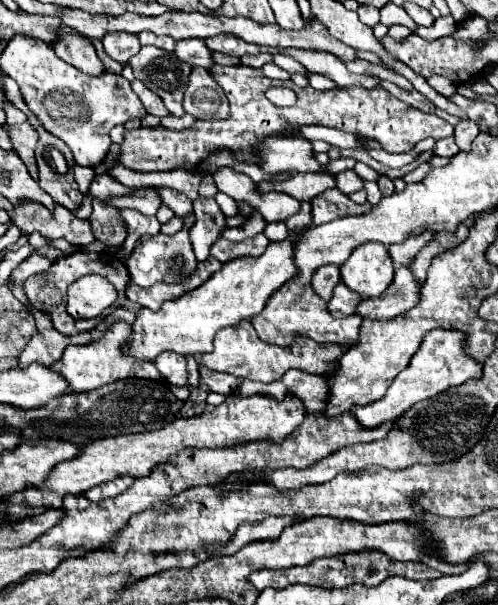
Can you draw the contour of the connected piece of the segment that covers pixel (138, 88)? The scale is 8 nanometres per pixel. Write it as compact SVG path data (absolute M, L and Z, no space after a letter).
M133 80L133 82L131 82L131 88L133 88L133 92L141 98L143 106L145 106L145 110L147 110L149 114L159 116L159 118L169 116L169 110L167 110L165 104L161 102L161 98L159 98L155 92L151 92L141 80Z

